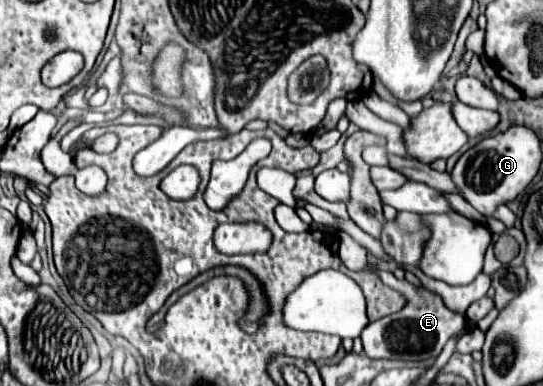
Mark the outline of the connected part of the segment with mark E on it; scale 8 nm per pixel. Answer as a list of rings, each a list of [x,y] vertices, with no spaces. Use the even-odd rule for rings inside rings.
[[[380,271],[378,275],[388,287],[396,289],[400,295],[406,297],[406,307],[394,315],[382,317],[366,325],[366,329],[362,331],[362,345],[364,353],[370,359],[404,359],[404,361],[436,359],[444,345],[450,339],[456,339],[466,329],[466,315],[448,309],[440,295],[426,289],[414,289],[410,283],[398,281],[388,271]]]

